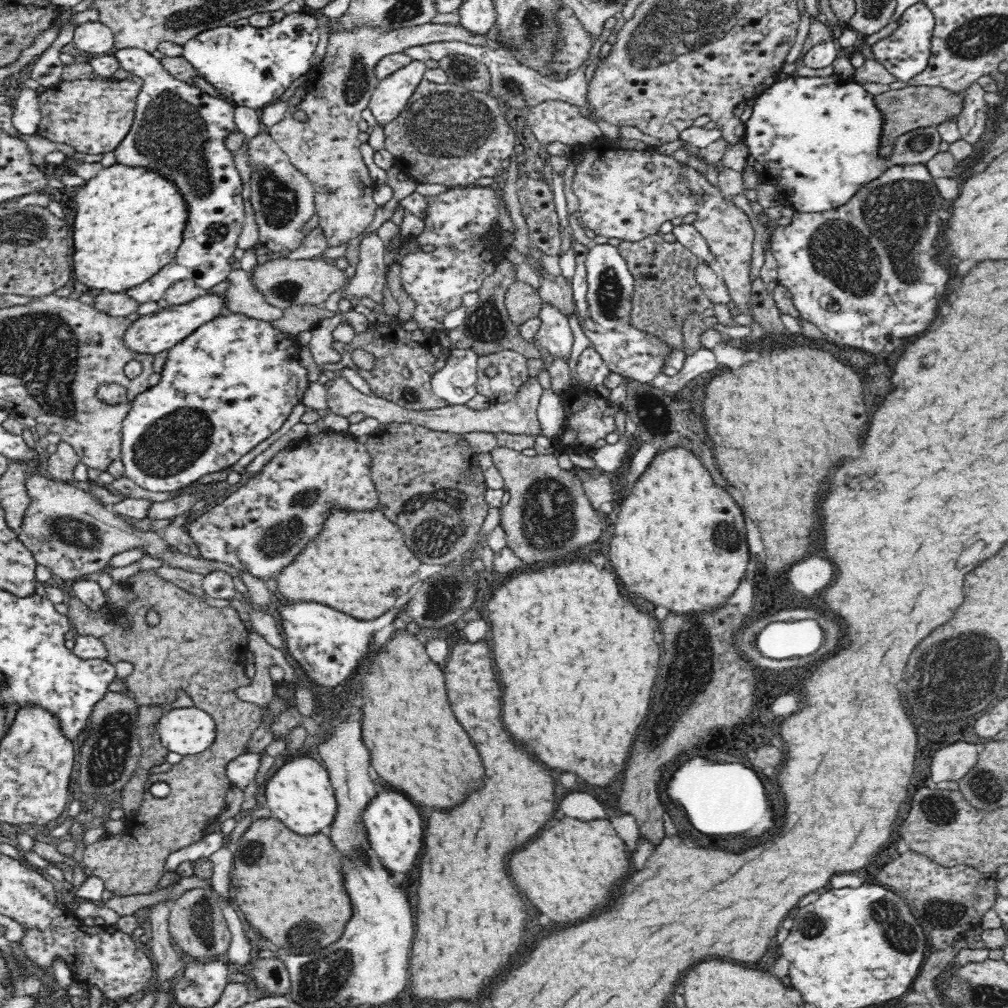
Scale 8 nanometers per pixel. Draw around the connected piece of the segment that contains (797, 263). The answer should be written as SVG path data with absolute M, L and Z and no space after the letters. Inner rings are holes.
M923 164L888 166L879 178L858 188L846 204L830 208L830 210L824 212L794 211L788 225L777 225L773 229L768 251L776 259L779 284L790 291L792 302L802 318L818 326L829 341L836 342L839 346L861 348L862 350L868 350L868 352L880 352L894 338L906 338L906 336L912 336L912 334L920 334L936 318L938 302L940 302L942 294L946 292L944 284L950 280L950 274L938 264L940 249L937 248L938 236L940 236L943 229L948 207L949 200L946 194L937 190L934 186L933 177L926 166Z

